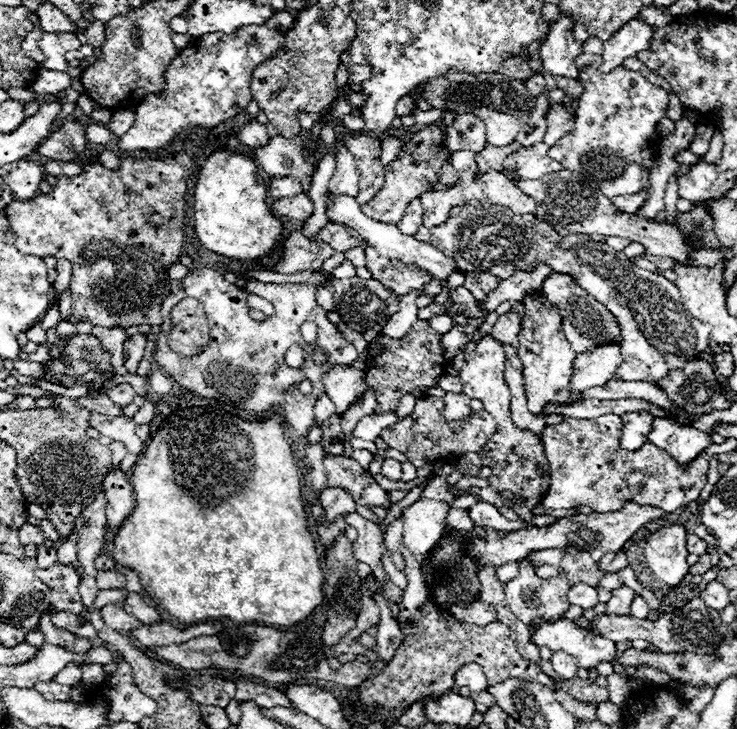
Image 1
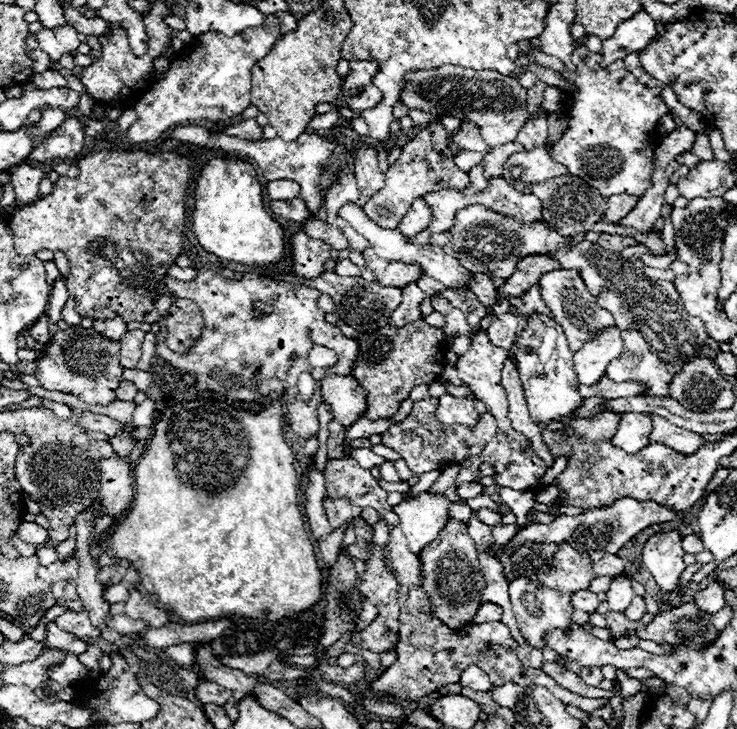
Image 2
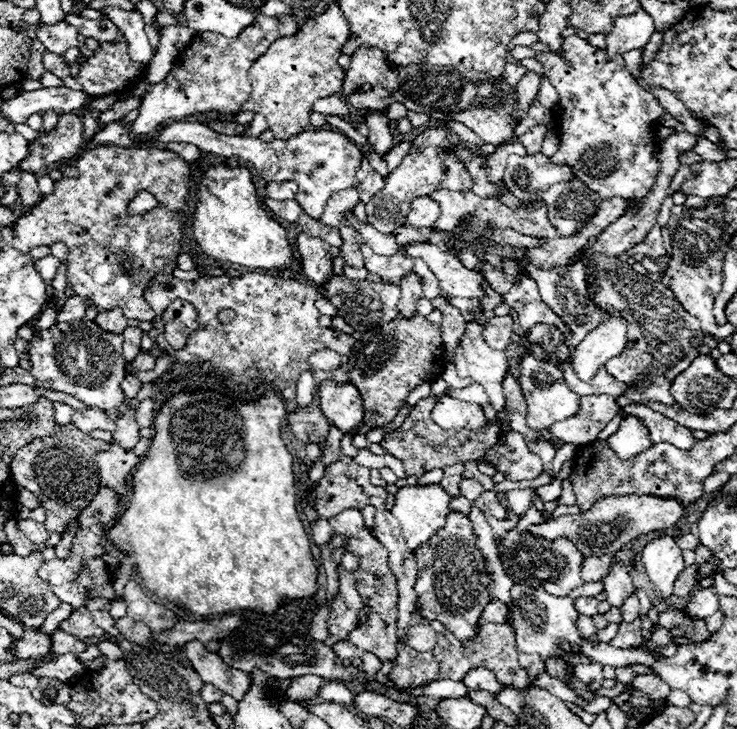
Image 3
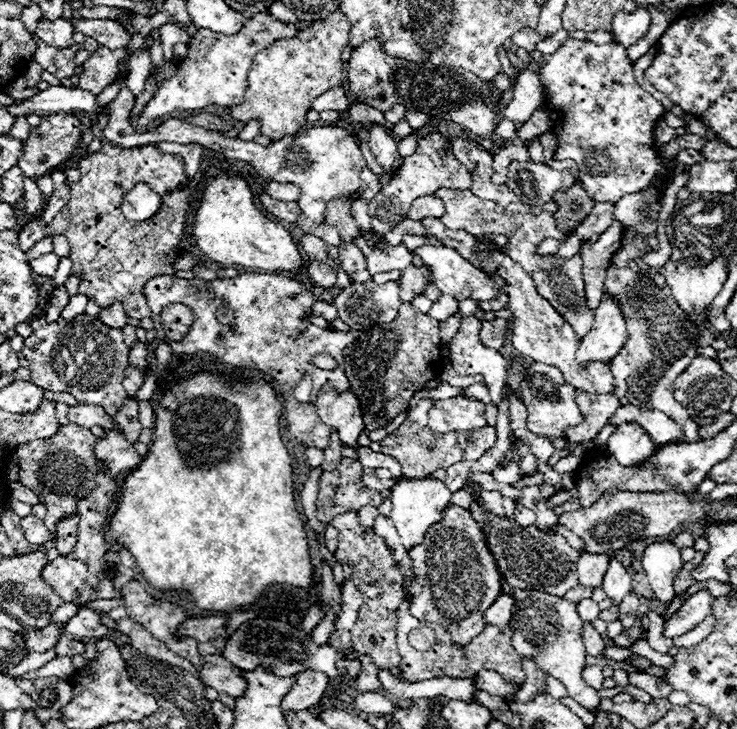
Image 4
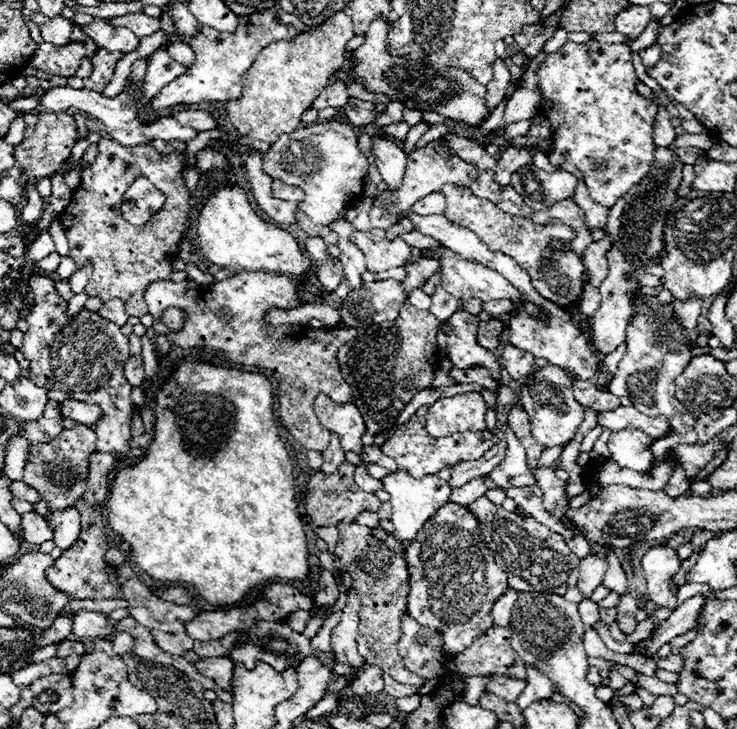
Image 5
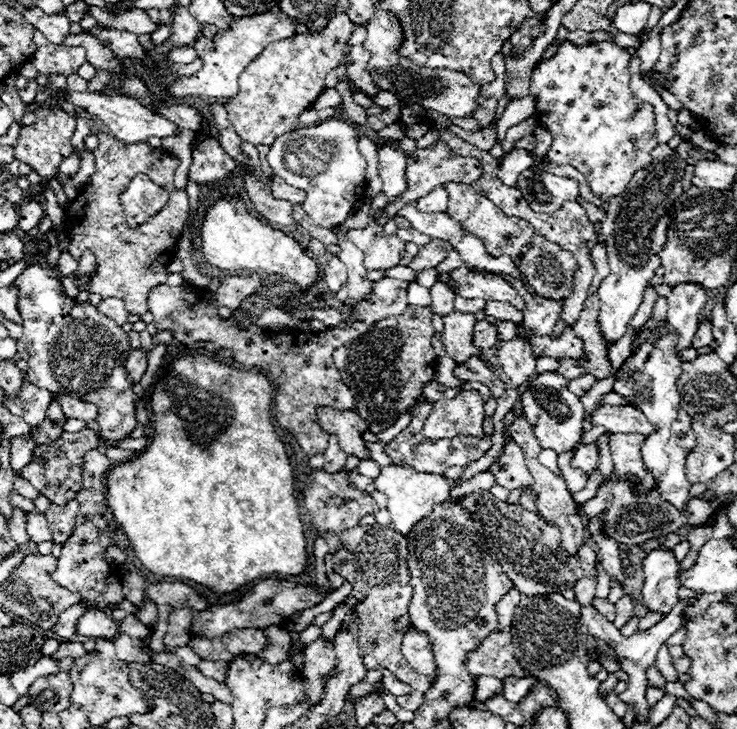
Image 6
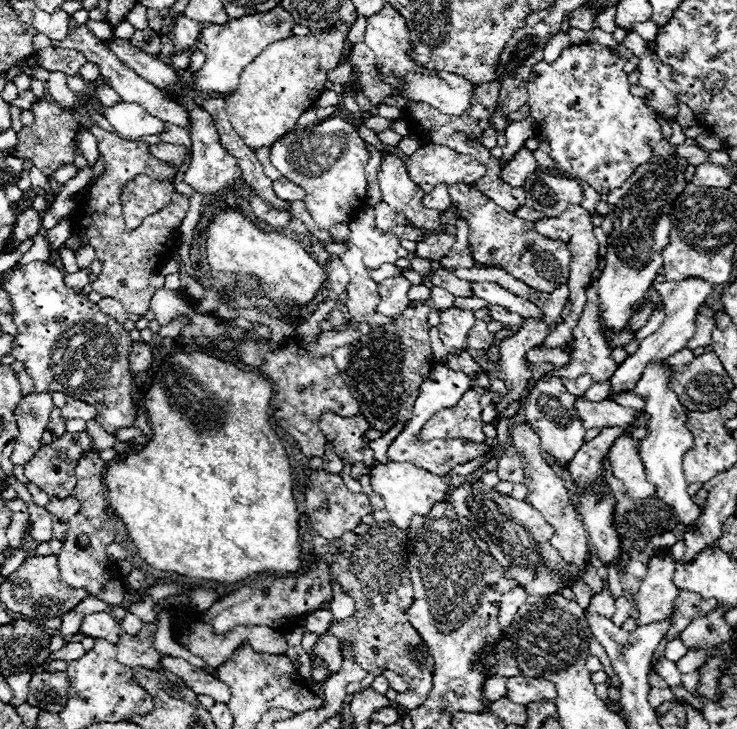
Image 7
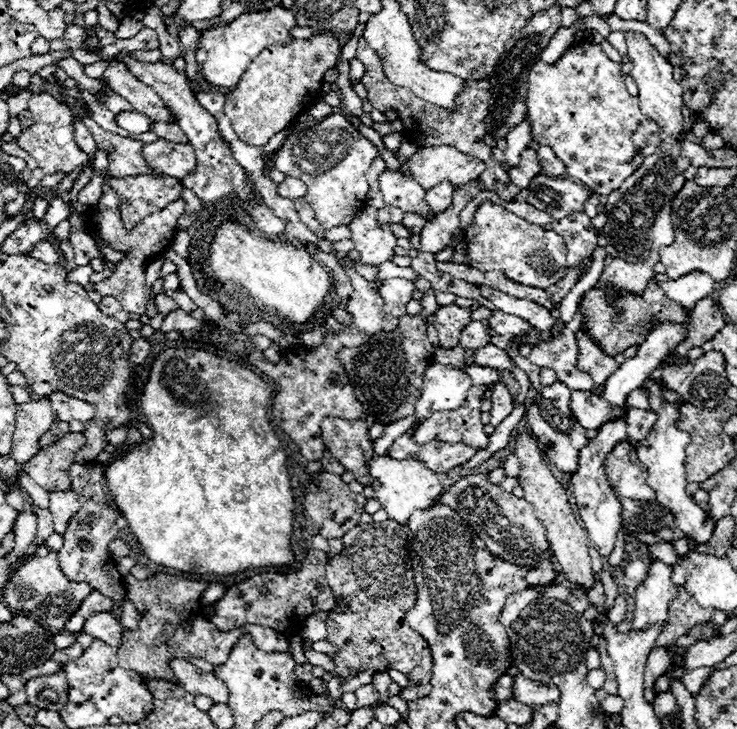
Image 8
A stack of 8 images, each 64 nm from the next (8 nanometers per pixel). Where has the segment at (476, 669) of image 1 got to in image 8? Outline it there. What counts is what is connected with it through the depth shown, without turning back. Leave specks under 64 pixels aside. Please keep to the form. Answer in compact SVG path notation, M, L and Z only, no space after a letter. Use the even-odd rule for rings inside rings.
M520 674L516 676L516 682L514 682L514 694L516 694L518 702L538 704L538 706L552 704L552 702L560 700L560 690L554 684L522 678Z

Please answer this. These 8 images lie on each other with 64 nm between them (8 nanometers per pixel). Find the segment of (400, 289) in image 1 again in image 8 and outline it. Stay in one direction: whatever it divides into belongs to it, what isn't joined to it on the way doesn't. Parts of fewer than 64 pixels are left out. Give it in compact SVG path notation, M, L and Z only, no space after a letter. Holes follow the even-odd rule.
M362 208L362 212L350 224L352 242L360 252L360 262L364 264L382 264L392 260L396 248L396 236L390 232L388 224L378 226L378 210L376 208Z

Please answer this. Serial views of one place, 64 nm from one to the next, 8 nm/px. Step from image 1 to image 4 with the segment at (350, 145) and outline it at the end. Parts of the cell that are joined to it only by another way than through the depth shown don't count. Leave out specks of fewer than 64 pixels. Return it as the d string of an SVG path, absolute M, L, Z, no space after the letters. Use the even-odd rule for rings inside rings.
M364 168L362 170L362 176L360 176L362 184L360 184L360 190L358 190L358 196L360 198L366 198L366 200L372 200L378 192L380 192L380 176L374 174L370 168Z

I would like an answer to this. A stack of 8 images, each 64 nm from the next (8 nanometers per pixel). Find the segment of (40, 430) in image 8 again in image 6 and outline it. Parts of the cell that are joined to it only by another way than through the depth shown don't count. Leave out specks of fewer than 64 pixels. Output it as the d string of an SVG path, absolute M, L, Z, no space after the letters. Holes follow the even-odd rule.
M24 382L20 396L16 396L14 400L6 400L4 406L14 416L20 416L30 428L38 428L38 424L46 418L50 402L52 402L50 392L46 392L44 388L36 388L30 382ZM22 434L16 440L12 440L12 448L10 448L10 464L14 468L14 472L20 472L30 460L32 460L32 452L36 448L36 440L30 434Z

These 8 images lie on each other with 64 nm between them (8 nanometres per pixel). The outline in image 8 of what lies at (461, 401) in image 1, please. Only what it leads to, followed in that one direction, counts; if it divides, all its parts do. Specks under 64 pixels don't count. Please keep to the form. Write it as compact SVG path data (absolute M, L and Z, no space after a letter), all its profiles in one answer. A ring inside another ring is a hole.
M472 386L466 394L466 402L456 410L440 410L422 420L412 438L416 444L430 440L442 440L448 444L466 444L476 450L486 450L488 434L482 430L480 404L486 386Z

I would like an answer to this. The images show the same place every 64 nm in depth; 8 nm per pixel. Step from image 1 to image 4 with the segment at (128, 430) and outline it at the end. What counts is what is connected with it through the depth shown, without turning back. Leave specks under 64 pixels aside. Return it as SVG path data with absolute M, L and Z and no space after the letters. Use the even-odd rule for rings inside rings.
M92 404L70 406L70 408L68 408L68 420L70 420L72 424L84 426L84 428L92 428L92 426L110 428L110 426L112 426L108 414L106 414L100 406L92 406Z

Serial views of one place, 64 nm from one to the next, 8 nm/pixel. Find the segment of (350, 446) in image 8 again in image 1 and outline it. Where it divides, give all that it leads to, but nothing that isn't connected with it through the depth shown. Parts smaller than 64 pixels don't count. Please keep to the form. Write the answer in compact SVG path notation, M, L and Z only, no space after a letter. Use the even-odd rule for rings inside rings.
M334 366L326 376L322 376L324 392L336 406L336 414L342 416L360 396L366 392L364 372L352 366Z

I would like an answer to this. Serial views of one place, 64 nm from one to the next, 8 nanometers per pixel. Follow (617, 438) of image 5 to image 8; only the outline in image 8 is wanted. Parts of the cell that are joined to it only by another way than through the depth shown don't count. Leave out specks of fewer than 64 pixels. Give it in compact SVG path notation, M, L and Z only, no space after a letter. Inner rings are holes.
M628 440L610 452L604 470L616 498L630 498L638 502L652 502L656 498L654 490L646 484L648 470L638 460L636 450L628 444Z

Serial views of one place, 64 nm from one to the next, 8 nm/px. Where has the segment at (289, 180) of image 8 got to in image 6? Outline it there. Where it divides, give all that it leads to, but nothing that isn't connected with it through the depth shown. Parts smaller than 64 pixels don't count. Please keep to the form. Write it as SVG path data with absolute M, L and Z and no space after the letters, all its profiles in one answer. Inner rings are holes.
M272 178L272 196L278 200L288 200L288 202L302 202L306 198L306 192L302 192L300 188L294 188L290 184L286 184L286 180L282 178Z

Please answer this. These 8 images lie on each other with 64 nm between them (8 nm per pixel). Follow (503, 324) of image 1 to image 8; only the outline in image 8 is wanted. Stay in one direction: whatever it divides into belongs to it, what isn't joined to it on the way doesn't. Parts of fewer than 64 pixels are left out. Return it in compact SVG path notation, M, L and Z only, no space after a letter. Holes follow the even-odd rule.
M474 320L462 328L462 334L460 334L460 346L462 348L474 350L474 348L486 346L488 342L490 342L490 334L486 332L486 326L482 322Z

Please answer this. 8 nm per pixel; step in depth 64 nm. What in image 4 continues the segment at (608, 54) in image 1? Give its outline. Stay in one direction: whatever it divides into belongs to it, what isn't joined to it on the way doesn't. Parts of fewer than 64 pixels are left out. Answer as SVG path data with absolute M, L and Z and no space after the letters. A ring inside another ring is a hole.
M638 6L632 14L620 12L618 16L614 16L612 34L616 36L618 44L624 44L628 48L628 46L636 44L646 34L650 22L652 22L650 12L642 6Z

